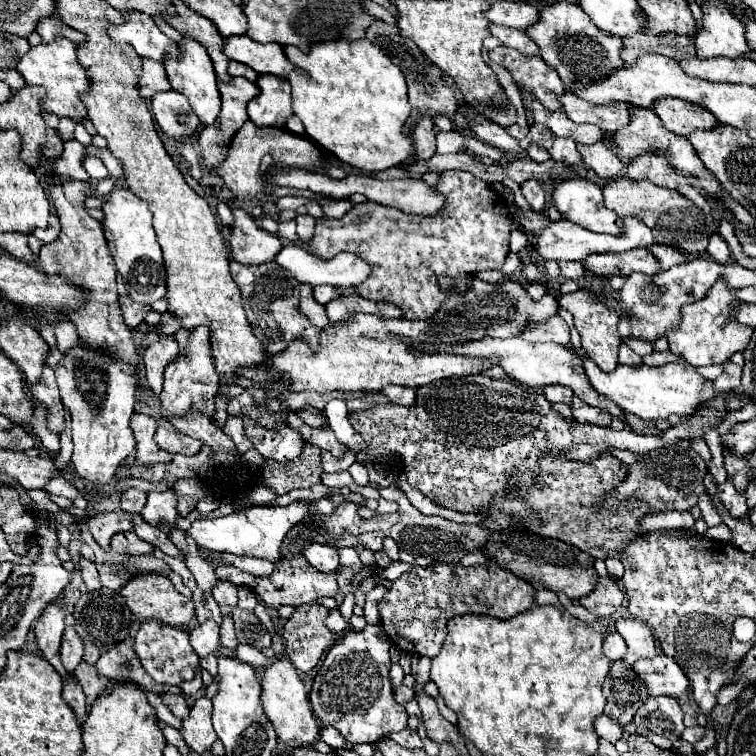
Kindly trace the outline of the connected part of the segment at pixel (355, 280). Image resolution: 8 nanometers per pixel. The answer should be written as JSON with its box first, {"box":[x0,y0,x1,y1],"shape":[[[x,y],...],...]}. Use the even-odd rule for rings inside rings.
{"box":[274,244,370,288],"shape":[[[294,244],[284,246],[276,254],[274,262],[284,270],[292,272],[294,278],[298,278],[298,282],[310,286],[332,284],[340,288],[350,288],[364,282],[370,274],[370,266],[354,254],[342,252],[332,260],[322,260]]]}

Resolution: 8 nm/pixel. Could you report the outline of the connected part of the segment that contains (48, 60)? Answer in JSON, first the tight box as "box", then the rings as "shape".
{"box":[18,38,88,122],"shape":[[[56,38],[50,44],[38,44],[22,56],[18,64],[18,72],[26,80],[26,84],[36,84],[46,90],[46,96],[42,100],[42,108],[56,114],[56,116],[68,116],[76,122],[82,122],[86,118],[86,106],[80,100],[80,94],[88,90],[88,78],[84,68],[78,64],[76,58],[76,44],[72,44],[68,38]]]}

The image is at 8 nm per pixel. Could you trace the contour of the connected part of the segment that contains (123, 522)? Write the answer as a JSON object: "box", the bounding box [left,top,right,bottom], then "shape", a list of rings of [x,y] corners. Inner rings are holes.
{"box":[88,510,132,550],"shape":[[[114,510],[114,512],[102,512],[92,516],[88,520],[88,526],[94,540],[100,544],[100,548],[110,550],[110,538],[118,532],[132,530],[132,520],[130,520],[130,514],[122,510]]]}

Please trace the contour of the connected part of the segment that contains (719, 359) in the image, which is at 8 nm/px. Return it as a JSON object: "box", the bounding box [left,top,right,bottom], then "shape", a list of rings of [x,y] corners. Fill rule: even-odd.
{"box":[666,280,754,366],"shape":[[[718,280],[708,290],[706,298],[684,306],[680,326],[666,334],[666,338],[670,342],[670,352],[684,356],[686,362],[690,362],[692,366],[724,364],[726,360],[730,360],[732,354],[742,352],[748,346],[754,328],[744,326],[736,320],[734,310],[740,306],[740,300],[734,294],[736,294],[736,290],[730,290],[730,286],[726,286],[726,282]]]}

